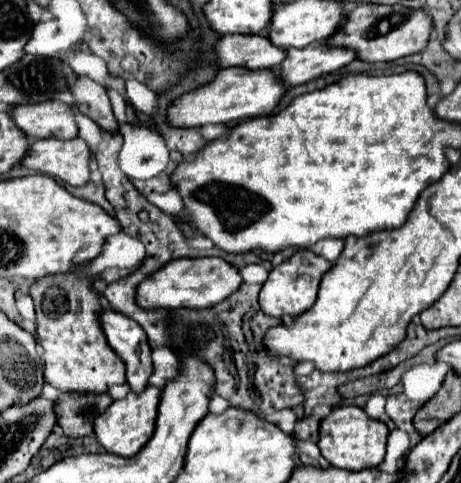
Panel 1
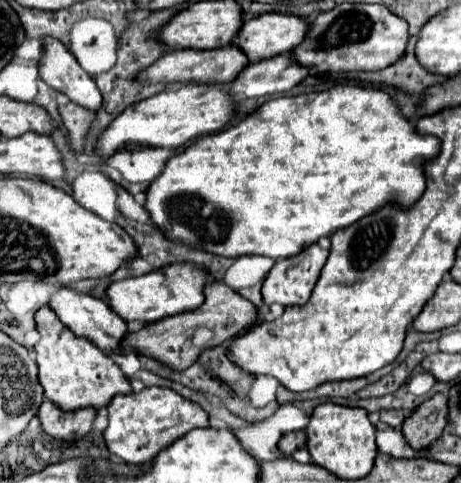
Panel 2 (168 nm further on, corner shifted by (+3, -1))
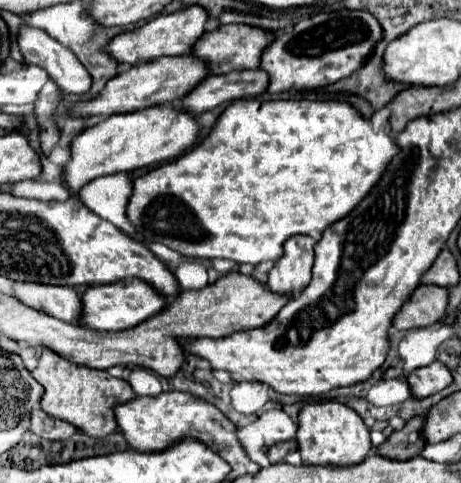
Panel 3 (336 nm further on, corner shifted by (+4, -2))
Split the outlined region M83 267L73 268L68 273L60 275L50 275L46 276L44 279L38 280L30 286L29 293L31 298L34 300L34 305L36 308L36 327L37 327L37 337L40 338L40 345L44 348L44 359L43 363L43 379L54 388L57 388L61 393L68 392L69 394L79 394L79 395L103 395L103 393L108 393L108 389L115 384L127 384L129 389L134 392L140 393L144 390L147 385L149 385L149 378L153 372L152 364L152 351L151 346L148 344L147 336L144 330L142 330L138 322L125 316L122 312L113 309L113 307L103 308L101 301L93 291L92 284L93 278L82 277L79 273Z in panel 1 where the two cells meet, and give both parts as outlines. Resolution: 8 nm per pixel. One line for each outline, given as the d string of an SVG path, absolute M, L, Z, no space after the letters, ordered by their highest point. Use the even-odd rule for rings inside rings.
M77 267L68 273L46 276L30 286L29 293L36 308L37 337L44 348L43 379L61 393L103 395L115 384L126 384L126 369L101 331L98 313L103 307L97 293L91 289L94 279L82 277L79 274L82 269L83 267Z
M113 307L103 308L98 313L101 331L104 333L105 340L108 341L109 347L116 355L122 359L126 369L126 384L129 389L140 393L149 385L149 378L153 372L152 351L148 344L147 336L138 322L125 316L122 312L113 309Z

